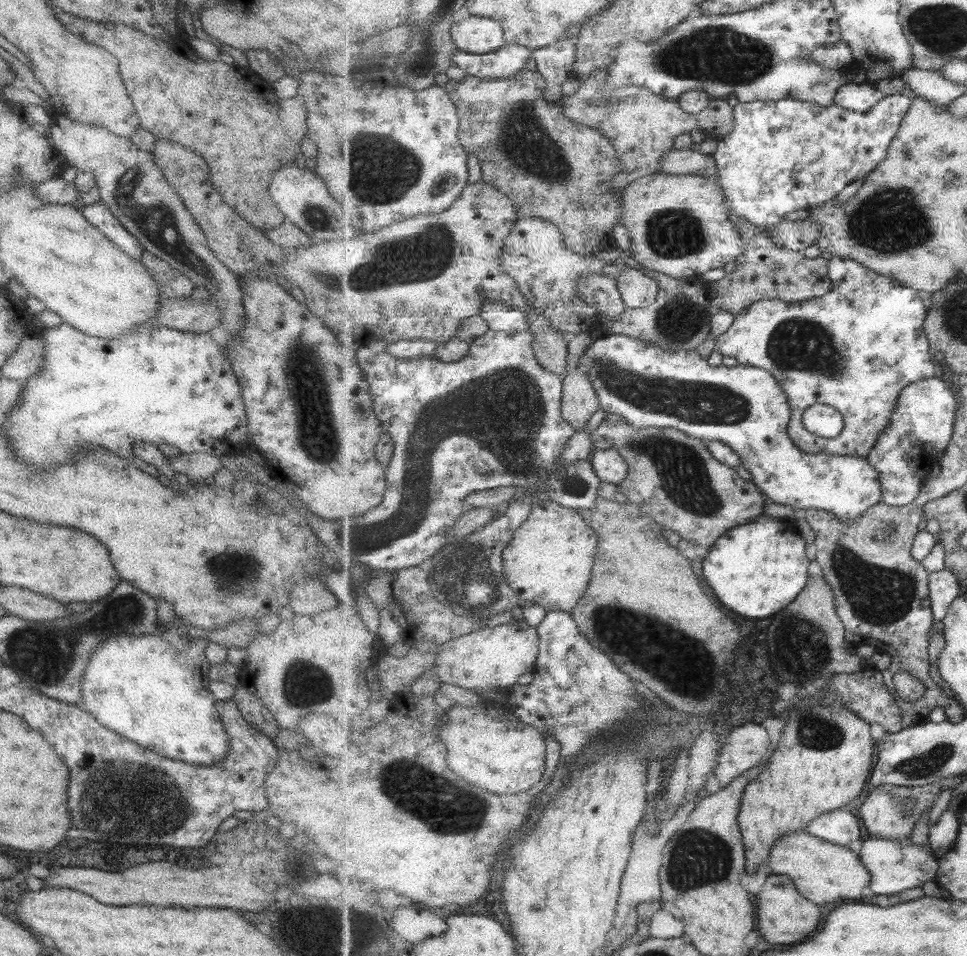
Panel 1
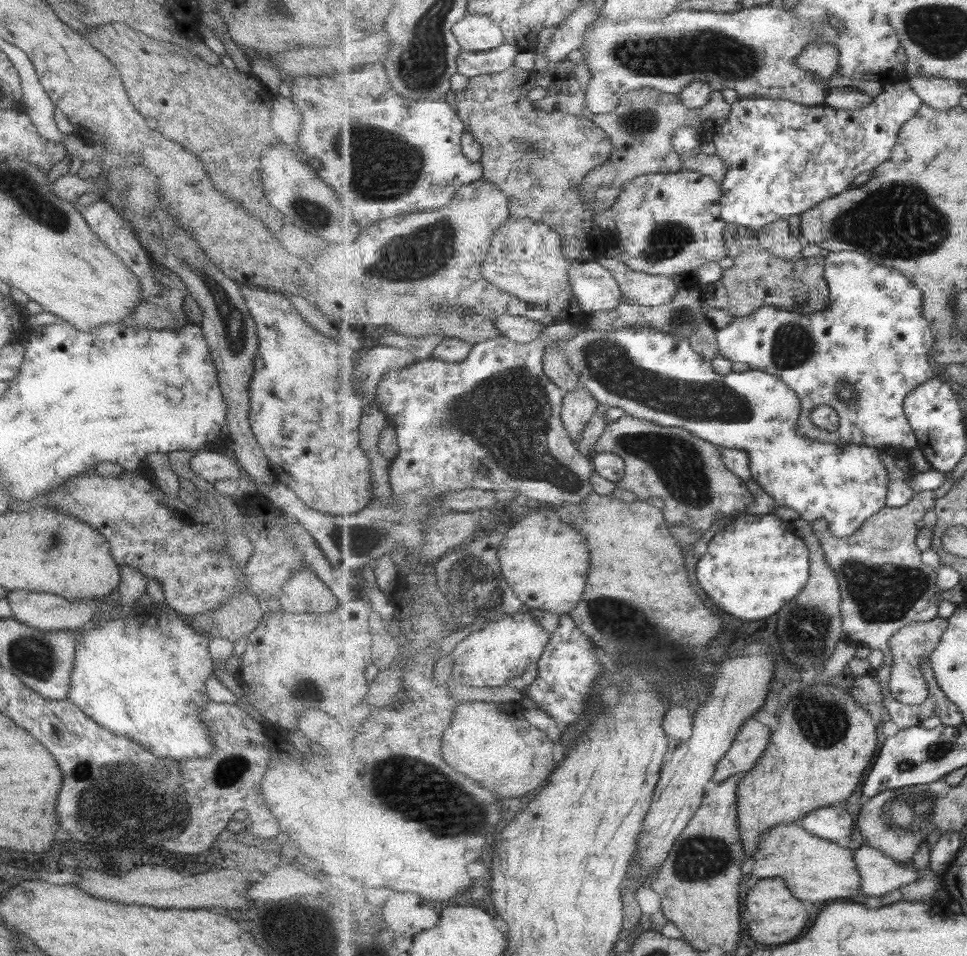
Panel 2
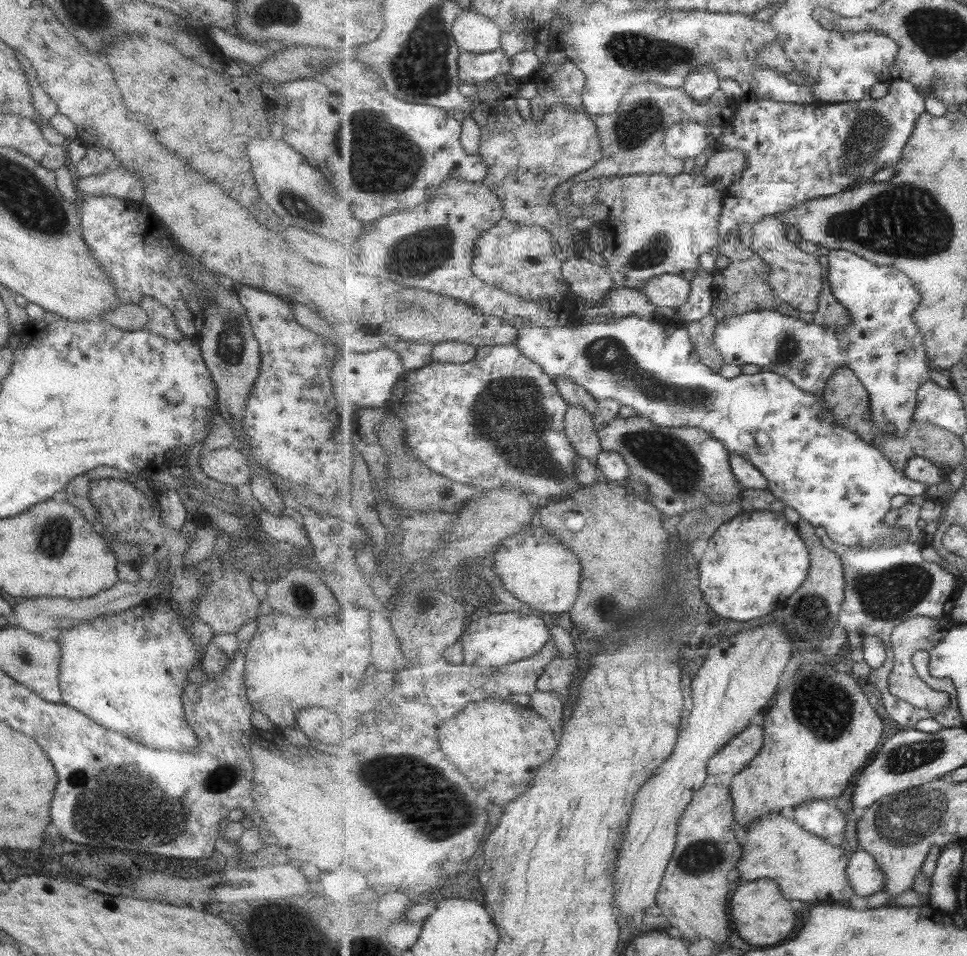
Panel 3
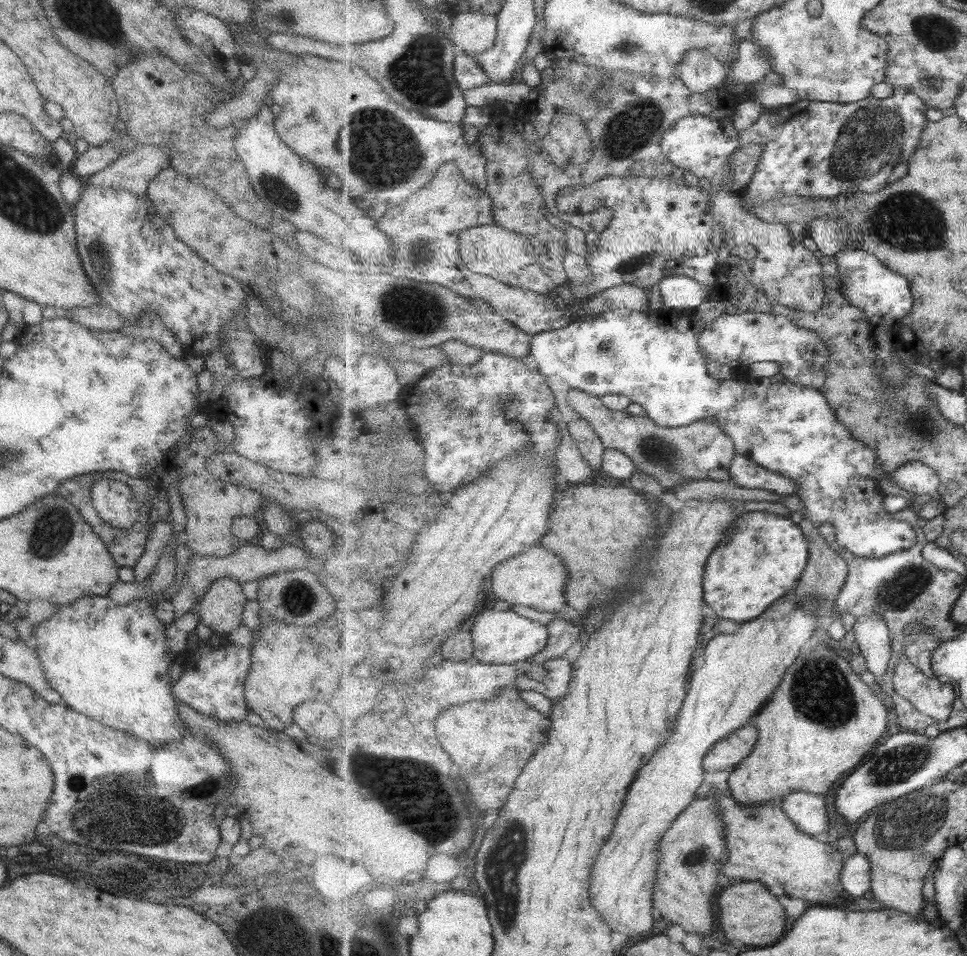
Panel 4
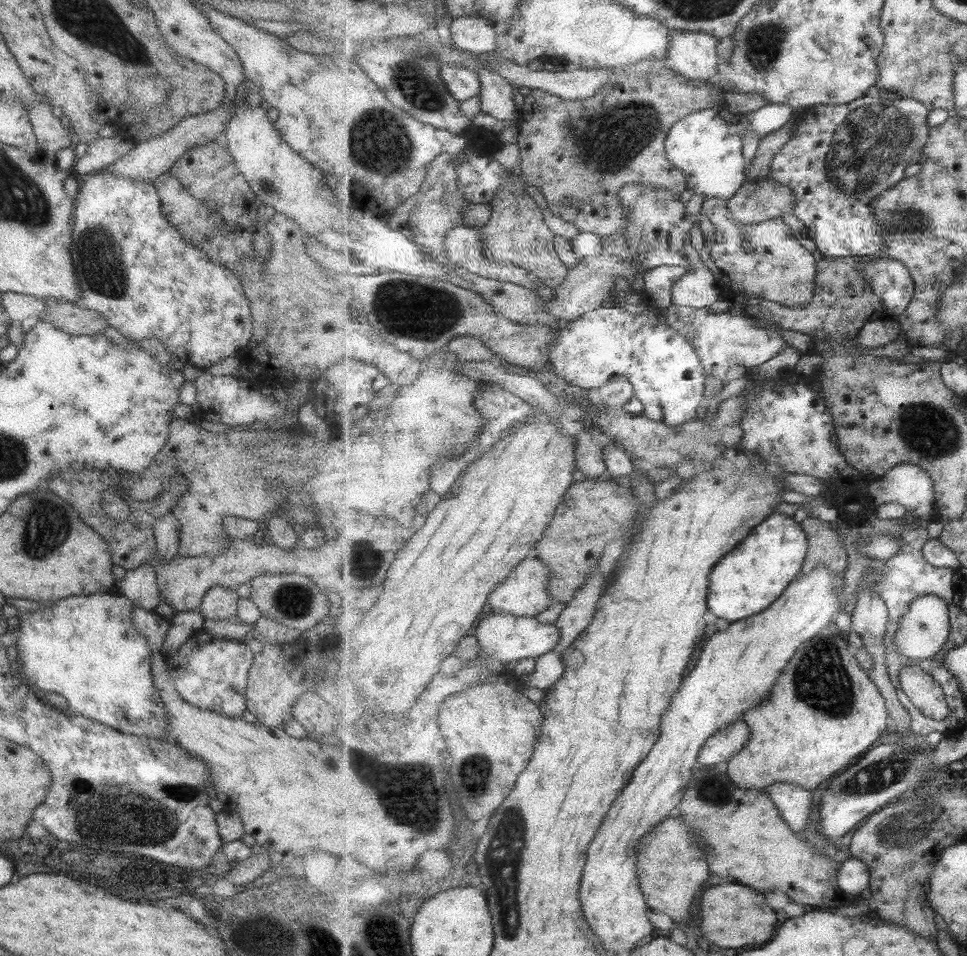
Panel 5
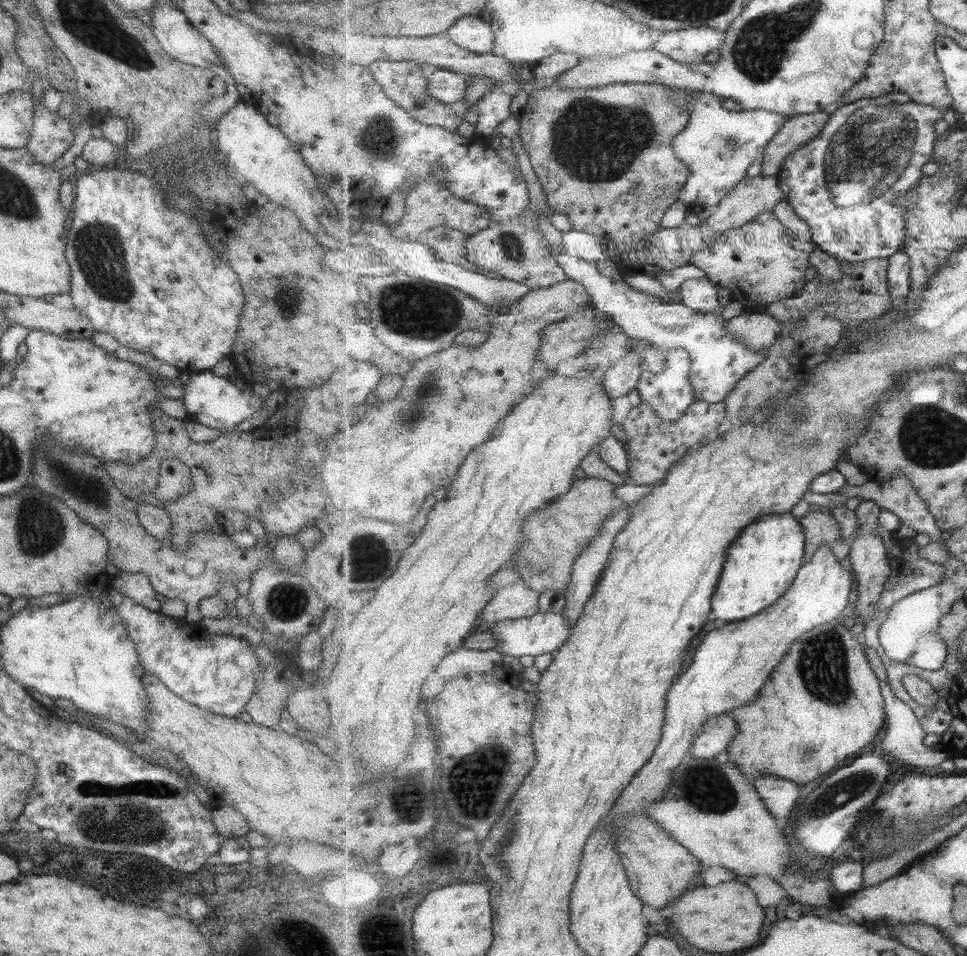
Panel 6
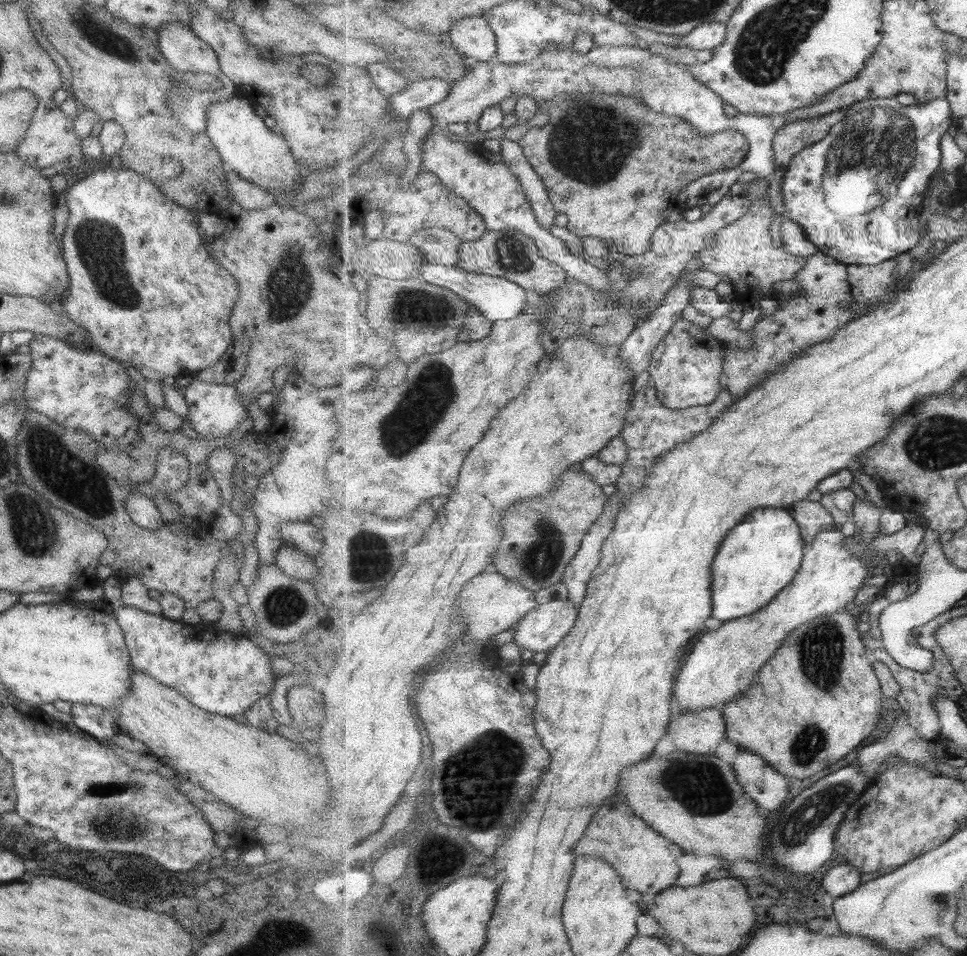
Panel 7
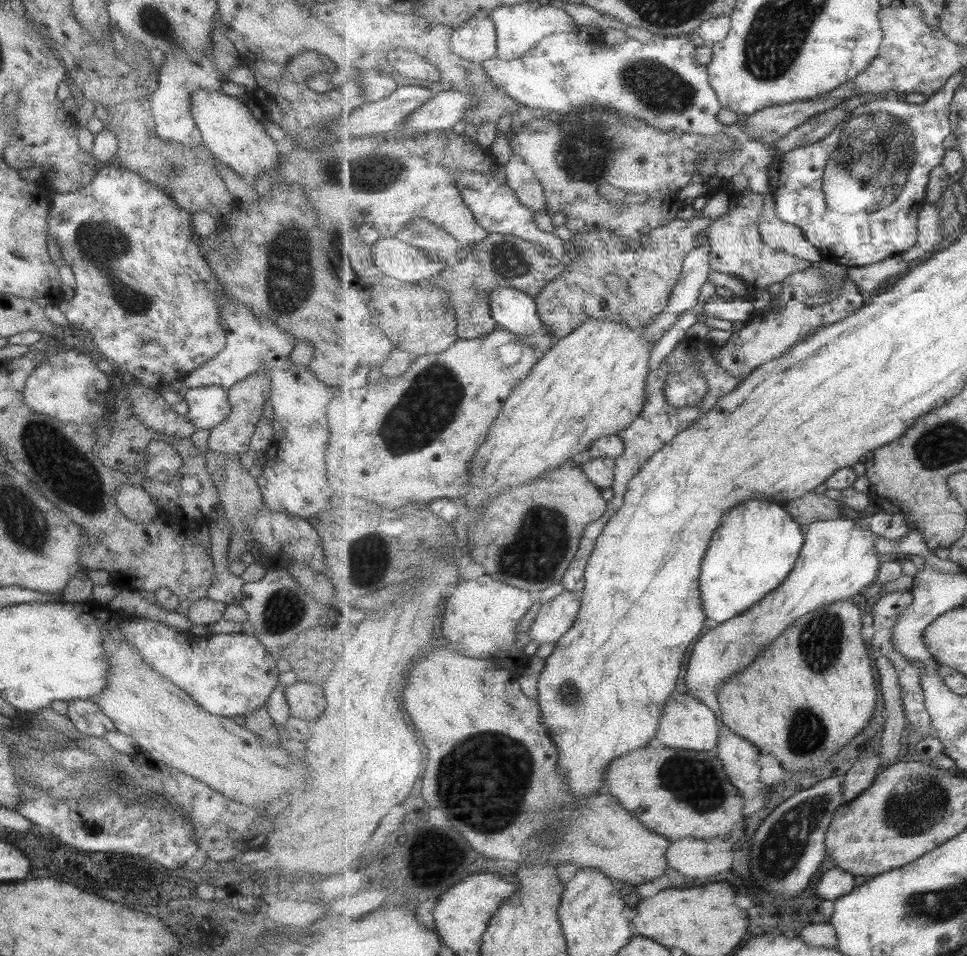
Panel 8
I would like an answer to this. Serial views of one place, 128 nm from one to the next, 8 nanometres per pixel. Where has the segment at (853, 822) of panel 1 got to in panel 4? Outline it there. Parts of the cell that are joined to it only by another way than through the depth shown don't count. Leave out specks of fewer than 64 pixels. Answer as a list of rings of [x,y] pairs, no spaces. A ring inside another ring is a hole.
[[[794,792],[782,801],[782,808],[789,818],[811,836],[831,830],[831,818],[827,812],[827,800],[821,794]]]

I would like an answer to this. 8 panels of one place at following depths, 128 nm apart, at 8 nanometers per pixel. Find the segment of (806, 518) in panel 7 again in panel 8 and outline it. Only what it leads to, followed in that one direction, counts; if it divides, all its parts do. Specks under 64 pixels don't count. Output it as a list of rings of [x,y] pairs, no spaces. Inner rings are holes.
[[[813,492],[802,498],[789,500],[784,505],[805,529],[814,521],[837,520],[843,516],[839,502],[829,498],[826,493],[817,495]]]

